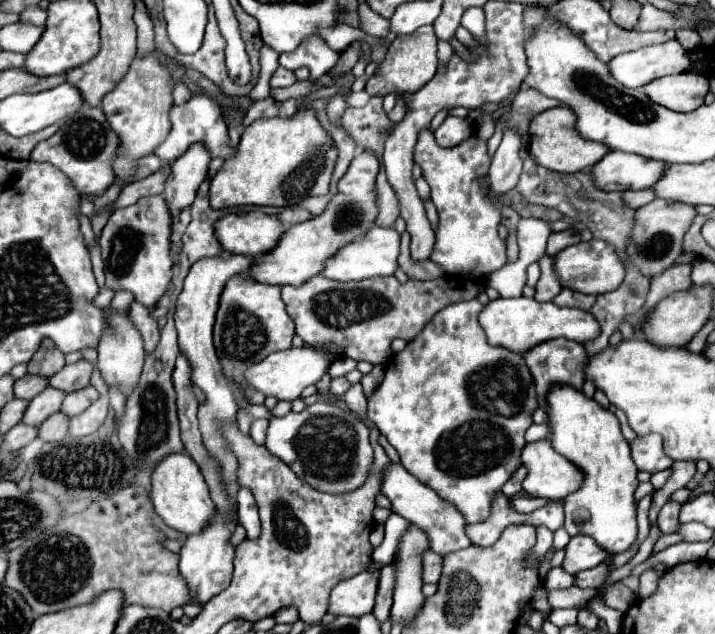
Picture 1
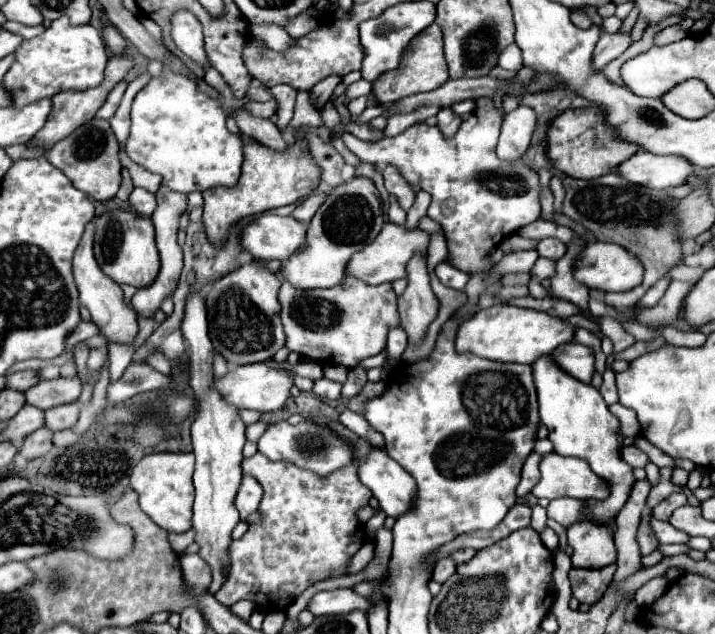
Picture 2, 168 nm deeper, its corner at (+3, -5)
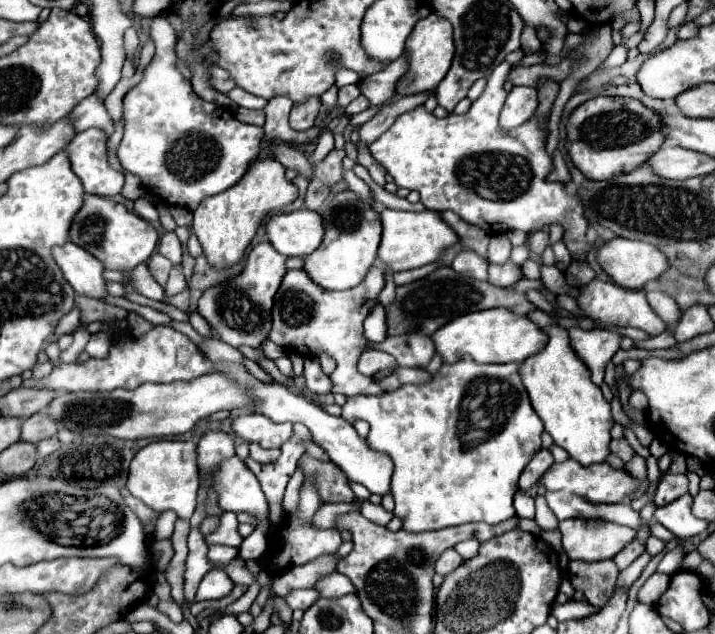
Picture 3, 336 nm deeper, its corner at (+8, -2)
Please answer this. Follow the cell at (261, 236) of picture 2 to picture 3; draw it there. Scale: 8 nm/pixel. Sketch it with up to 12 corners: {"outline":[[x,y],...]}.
{"outline":[[313,210],[273,214],[267,238],[283,256],[321,246],[323,218]]}

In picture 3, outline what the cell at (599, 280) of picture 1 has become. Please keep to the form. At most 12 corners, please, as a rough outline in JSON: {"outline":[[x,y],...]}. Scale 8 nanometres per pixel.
{"outline":[[615,238],[597,250],[615,284],[637,290],[669,268],[657,246]]}

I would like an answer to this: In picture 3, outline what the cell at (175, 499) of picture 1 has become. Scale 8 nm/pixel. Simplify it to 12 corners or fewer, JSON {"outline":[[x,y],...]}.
{"outline":[[159,440],[129,466],[127,490],[155,512],[191,518],[195,444]]}

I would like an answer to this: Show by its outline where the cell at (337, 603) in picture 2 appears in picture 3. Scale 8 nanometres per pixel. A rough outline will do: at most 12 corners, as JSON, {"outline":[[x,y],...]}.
{"outline":[[313,588],[289,590],[283,596],[291,610],[307,610],[317,596]]}

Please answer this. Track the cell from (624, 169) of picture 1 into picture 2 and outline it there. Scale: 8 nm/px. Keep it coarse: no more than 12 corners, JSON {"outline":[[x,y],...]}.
{"outline":[[638,151],[616,173],[642,187],[668,189],[694,173],[686,159]]}

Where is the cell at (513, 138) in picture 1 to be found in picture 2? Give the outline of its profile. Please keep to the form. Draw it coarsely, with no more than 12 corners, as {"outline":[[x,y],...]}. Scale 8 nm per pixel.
{"outline":[[520,105],[506,113],[496,155],[516,163],[526,153],[536,113]]}

